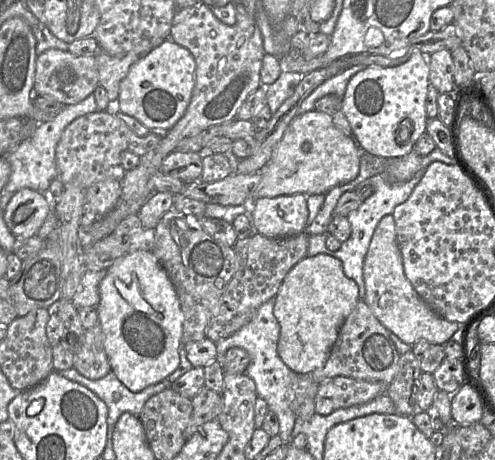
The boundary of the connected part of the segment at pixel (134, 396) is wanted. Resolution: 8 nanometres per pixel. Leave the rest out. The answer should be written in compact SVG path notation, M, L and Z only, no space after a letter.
M75 367L58 371L63 377L75 381L93 391L108 407L108 431L113 434L116 423L124 412L139 416L147 400L155 394L169 388L172 383L161 381L150 385L140 392L132 392L109 372L103 378L92 380L81 375Z

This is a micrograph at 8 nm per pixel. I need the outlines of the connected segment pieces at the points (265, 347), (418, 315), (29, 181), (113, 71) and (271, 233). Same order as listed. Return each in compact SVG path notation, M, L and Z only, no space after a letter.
M274 298L263 303L247 324L231 336L215 342L217 346L217 361L223 366L223 357L225 357L227 350L233 347L243 348L248 352L250 362L245 373L254 381L258 397L264 399L268 410L274 412L278 417L280 425L279 436L283 443L292 444L292 431L296 416L289 405L289 386L291 383L294 383L294 377L298 374L286 366L278 355L277 345L280 336L280 325L274 316L274 304Z
M392 215L384 216L374 231L364 260L363 278L365 283L363 300L380 323L406 344L412 346L418 341L428 341L445 345L463 325L439 316L418 295L407 279Z
M91 94L77 104L65 106L52 120L39 123L33 135L23 140L14 151L7 155L7 160L11 166L11 175L4 187L5 191L8 190L11 193L22 188L30 188L41 193L48 191L51 182L58 176L56 148L63 132L75 119L96 111L98 111L96 100Z
M99 50L95 54L95 59L98 69L99 85L106 90L110 101L105 111L114 115L116 113L122 113L119 109L118 102L120 84L127 76L132 65L140 59L140 56L135 53L128 53L122 57L114 57Z
M302 193L263 197L250 203L254 230L268 238L305 232L308 214L307 196Z

